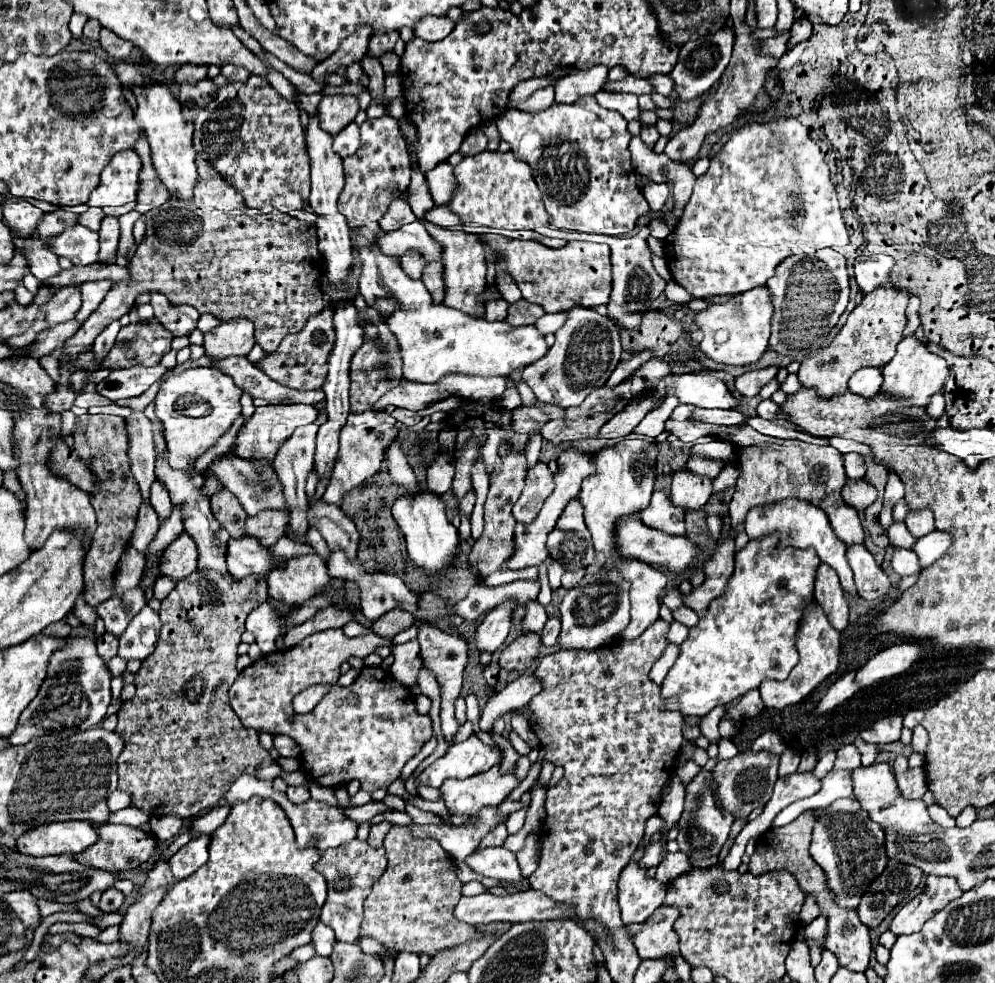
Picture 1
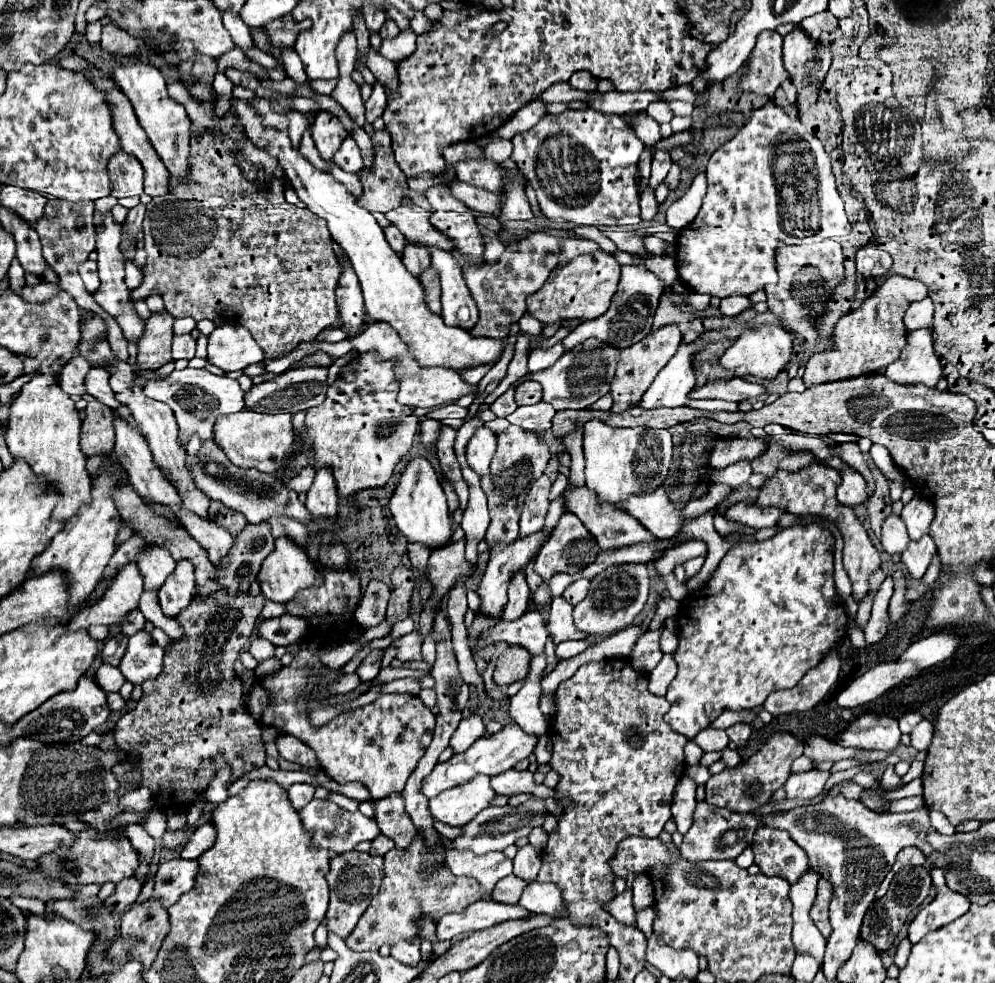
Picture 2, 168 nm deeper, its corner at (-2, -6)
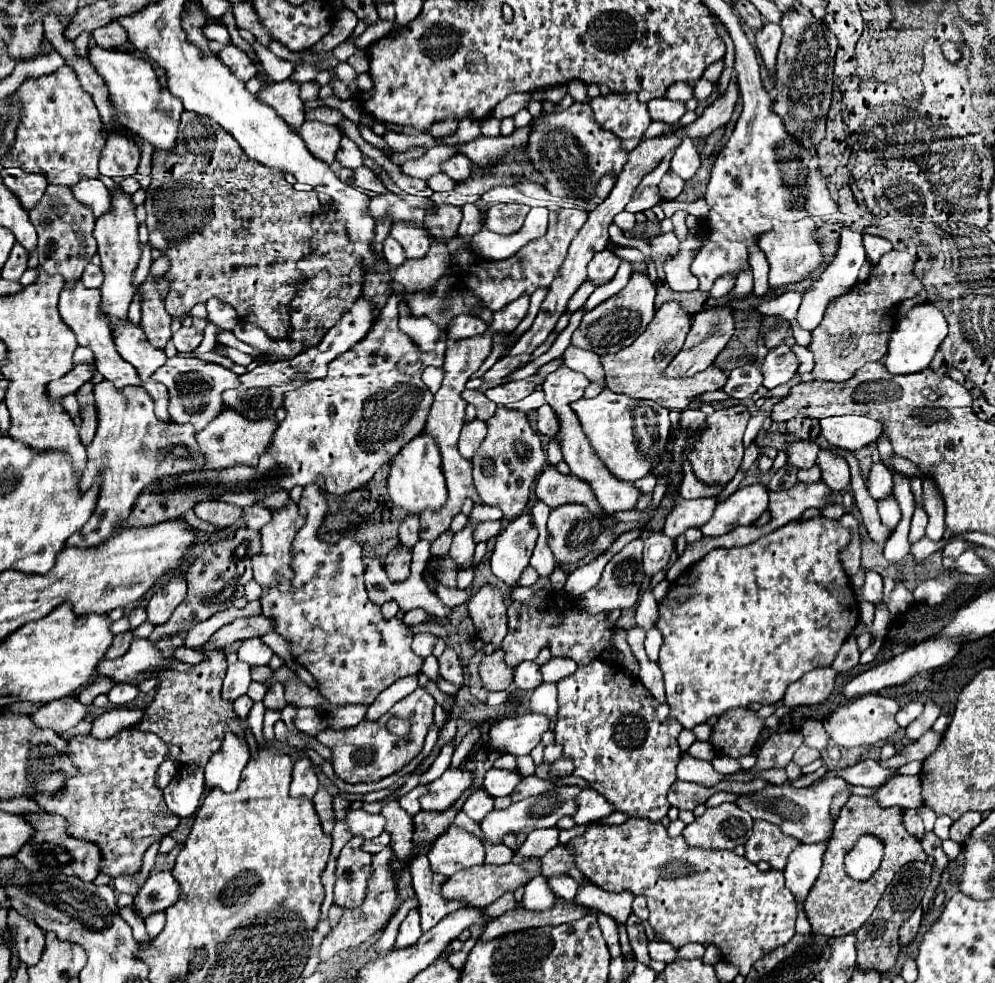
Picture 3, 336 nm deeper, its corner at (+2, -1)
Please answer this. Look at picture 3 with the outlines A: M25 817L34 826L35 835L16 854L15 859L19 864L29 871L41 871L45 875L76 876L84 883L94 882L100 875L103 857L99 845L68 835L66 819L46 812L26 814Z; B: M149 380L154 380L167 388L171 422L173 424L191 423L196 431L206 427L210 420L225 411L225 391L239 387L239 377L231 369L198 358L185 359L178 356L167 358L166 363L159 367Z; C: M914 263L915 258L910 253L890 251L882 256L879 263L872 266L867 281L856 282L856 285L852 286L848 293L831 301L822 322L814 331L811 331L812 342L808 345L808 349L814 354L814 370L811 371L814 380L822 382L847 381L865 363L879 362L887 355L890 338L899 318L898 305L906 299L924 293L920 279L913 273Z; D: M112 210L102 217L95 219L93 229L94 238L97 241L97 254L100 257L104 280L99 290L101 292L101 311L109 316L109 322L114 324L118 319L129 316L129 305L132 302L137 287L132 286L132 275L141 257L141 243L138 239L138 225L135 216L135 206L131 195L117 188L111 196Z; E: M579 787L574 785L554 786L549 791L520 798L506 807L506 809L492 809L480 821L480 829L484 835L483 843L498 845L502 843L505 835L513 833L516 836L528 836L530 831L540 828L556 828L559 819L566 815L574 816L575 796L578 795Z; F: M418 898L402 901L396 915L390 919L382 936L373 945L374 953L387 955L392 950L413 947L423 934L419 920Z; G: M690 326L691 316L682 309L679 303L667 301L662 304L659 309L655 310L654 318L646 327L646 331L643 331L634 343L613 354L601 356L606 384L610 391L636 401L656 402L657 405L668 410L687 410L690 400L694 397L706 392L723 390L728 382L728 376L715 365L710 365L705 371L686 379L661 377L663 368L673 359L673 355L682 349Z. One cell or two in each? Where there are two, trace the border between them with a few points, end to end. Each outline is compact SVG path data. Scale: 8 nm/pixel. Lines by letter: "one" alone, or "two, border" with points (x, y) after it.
A: one
B: one
C: one
D: one
E: one
F: two, border (416, 909), (413, 908), (401, 921), (393, 943), (392, 947), (394, 949)
G: one

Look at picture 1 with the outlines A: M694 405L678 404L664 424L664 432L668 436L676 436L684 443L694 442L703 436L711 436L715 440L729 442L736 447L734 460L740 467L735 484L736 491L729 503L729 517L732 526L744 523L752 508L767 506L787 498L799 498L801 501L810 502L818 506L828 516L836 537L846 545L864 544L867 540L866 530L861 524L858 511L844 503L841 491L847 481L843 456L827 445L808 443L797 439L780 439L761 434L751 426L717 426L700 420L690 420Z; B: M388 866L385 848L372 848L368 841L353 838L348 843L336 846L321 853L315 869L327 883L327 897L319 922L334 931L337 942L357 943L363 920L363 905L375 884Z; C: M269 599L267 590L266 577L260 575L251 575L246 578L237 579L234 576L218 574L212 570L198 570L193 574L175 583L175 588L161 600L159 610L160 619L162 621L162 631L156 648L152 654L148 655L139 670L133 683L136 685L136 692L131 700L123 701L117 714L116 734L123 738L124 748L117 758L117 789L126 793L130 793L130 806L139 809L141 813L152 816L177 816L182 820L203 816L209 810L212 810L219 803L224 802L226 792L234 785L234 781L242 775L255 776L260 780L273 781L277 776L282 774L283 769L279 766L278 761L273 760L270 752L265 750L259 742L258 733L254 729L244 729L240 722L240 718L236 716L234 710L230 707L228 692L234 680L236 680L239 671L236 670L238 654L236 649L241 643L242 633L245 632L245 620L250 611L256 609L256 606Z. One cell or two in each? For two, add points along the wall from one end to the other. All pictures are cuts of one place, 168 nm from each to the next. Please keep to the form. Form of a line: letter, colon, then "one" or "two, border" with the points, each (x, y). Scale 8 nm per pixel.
A: one
B: one
C: one

